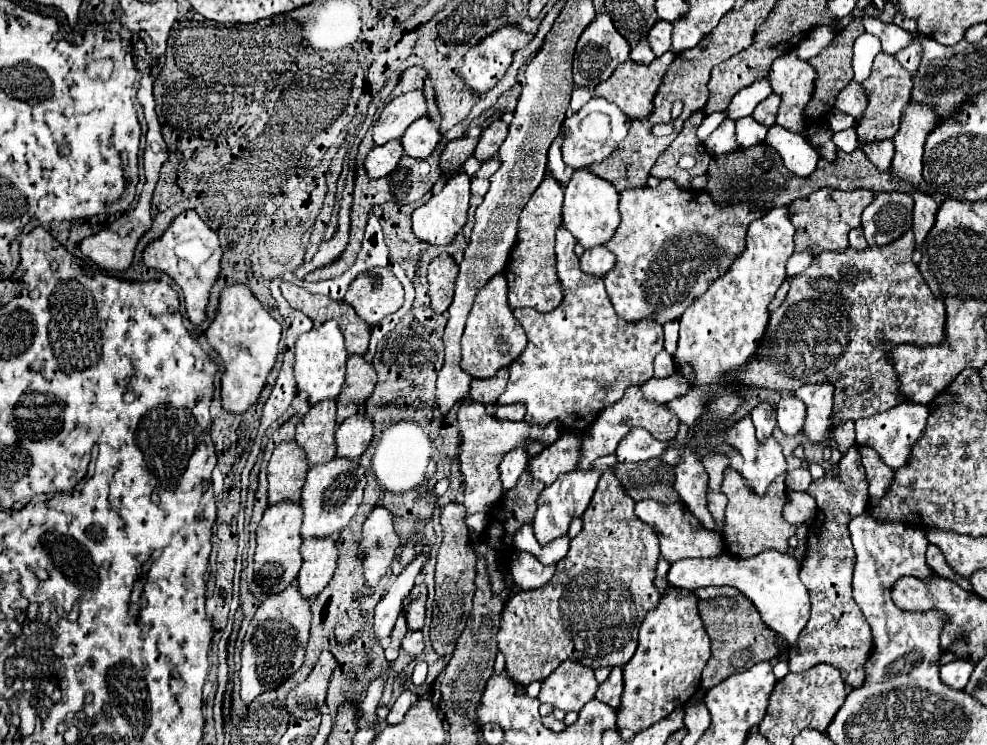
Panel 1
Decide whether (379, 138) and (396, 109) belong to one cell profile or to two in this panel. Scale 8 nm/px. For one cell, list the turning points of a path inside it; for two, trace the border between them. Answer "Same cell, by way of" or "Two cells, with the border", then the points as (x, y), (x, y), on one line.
Same cell, by way of (401, 119)

